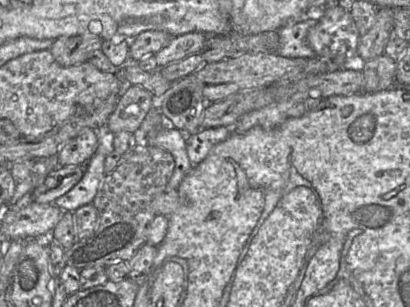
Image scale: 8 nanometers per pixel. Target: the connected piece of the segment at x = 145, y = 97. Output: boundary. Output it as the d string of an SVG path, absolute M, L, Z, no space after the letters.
M127 85L107 121L109 130L113 134L119 132L135 133L155 102L156 100L151 93L143 87Z

